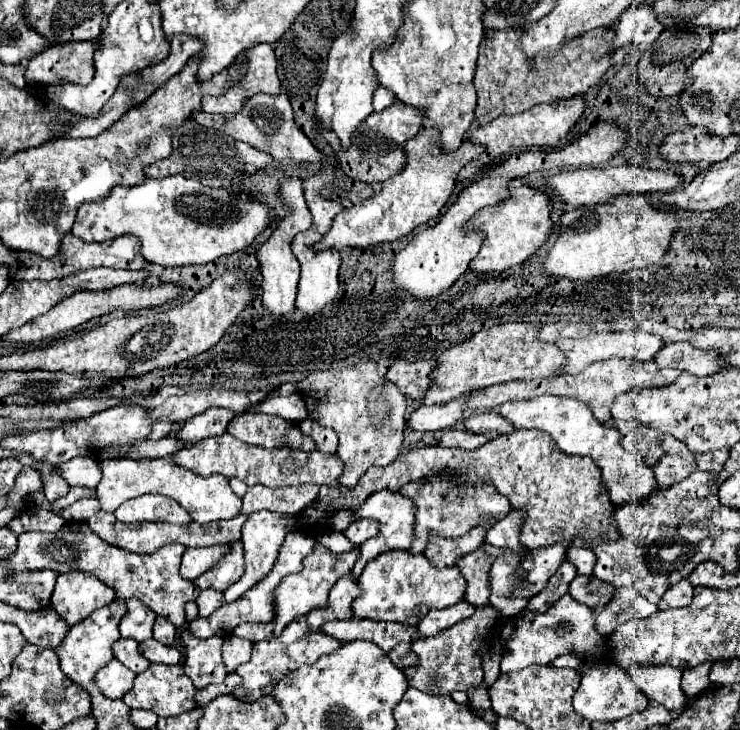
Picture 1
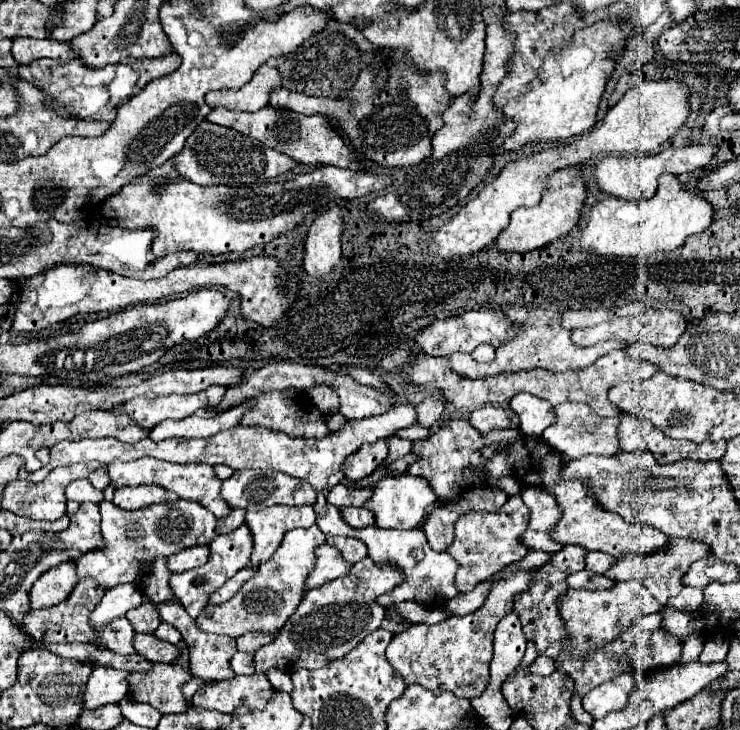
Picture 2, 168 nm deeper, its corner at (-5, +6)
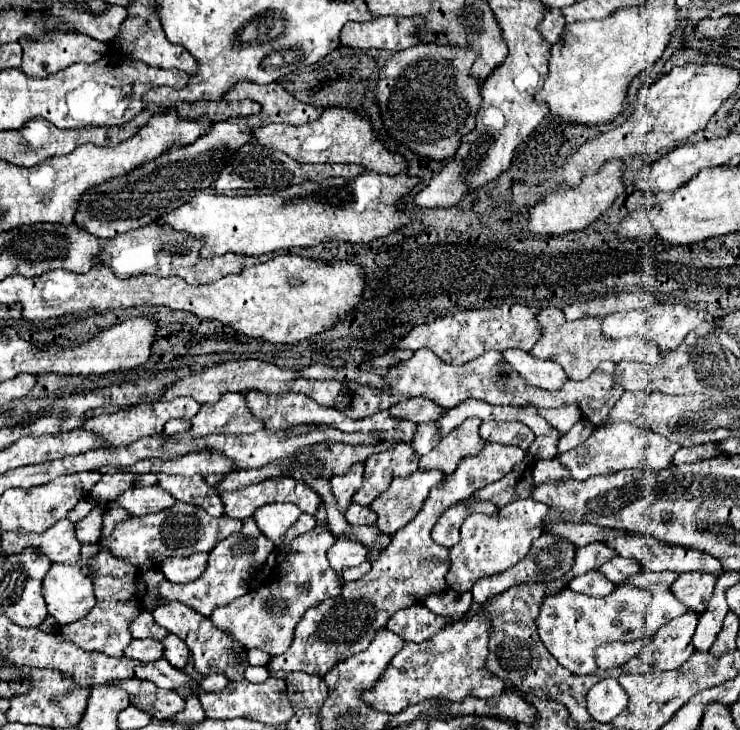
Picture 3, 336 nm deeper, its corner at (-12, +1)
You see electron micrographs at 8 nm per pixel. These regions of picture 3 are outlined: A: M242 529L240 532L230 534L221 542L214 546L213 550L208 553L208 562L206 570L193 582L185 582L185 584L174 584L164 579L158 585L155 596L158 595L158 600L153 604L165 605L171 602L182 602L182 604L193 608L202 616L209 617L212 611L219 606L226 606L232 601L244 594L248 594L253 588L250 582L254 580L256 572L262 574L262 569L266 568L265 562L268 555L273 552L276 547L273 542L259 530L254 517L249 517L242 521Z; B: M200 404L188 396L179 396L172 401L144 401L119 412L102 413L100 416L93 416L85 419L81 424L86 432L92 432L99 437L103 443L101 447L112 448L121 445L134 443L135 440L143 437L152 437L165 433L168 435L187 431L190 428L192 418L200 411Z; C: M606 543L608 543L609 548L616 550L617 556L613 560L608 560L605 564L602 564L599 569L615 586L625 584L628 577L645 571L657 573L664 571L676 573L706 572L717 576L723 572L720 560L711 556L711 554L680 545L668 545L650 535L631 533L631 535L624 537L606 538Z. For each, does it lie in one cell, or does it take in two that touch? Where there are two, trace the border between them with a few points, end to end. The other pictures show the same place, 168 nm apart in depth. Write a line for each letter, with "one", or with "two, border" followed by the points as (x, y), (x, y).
A: one
B: two, border (190, 421), (183, 418), (172, 418), (162, 428), (163, 432)
C: two, border (617, 555), (634, 558), (645, 570)

